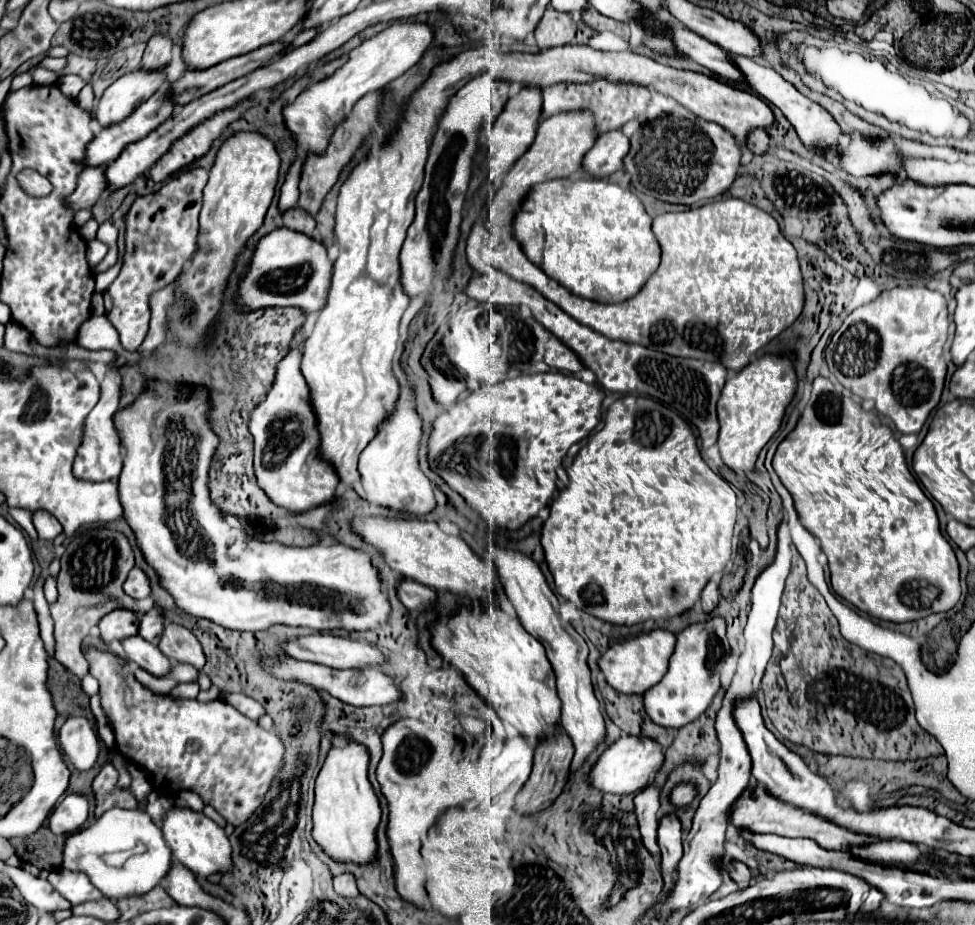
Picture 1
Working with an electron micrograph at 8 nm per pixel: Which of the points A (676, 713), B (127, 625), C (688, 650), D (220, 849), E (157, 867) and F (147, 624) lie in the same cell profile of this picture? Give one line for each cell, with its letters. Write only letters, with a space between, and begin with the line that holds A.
A C
B
D
E
F

